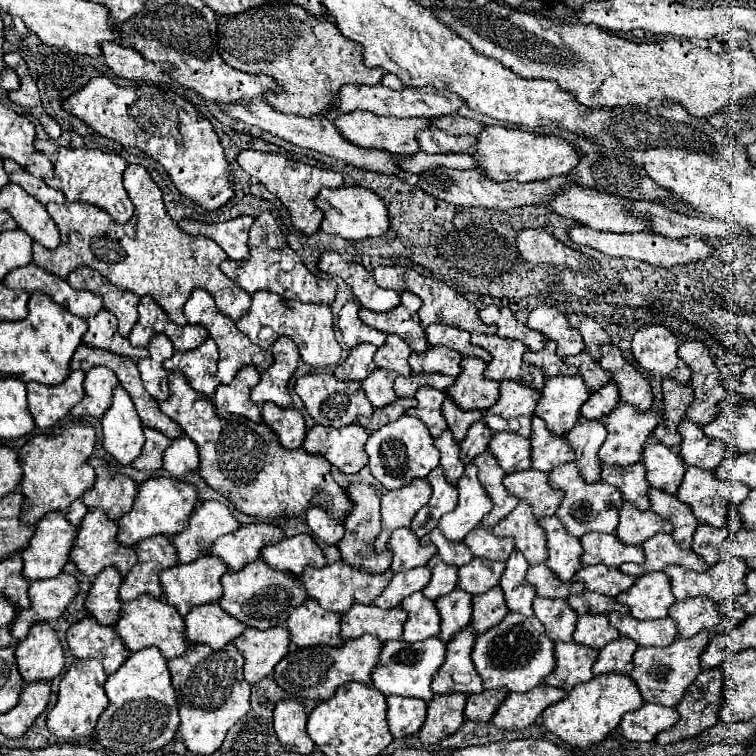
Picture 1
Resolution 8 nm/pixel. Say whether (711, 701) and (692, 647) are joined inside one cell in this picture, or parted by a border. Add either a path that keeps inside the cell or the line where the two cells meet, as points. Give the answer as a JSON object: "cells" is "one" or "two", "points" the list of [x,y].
{"cells":"two","points":[[676,707],[683,699],[683,694],[687,691],[687,688],[695,681],[695,678],[702,669]]}

